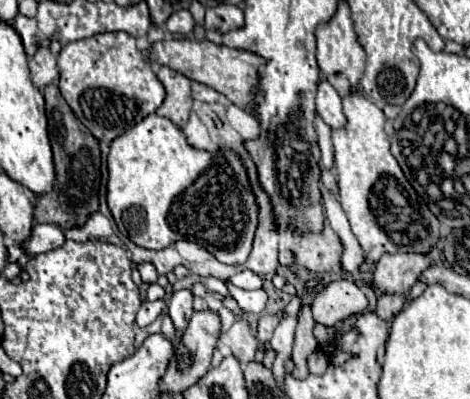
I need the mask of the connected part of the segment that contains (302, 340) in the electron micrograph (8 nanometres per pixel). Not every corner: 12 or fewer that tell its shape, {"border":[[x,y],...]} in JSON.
{"border":[[303,305],[295,329],[295,379],[309,375],[307,357],[319,347],[313,335],[315,319]]}

